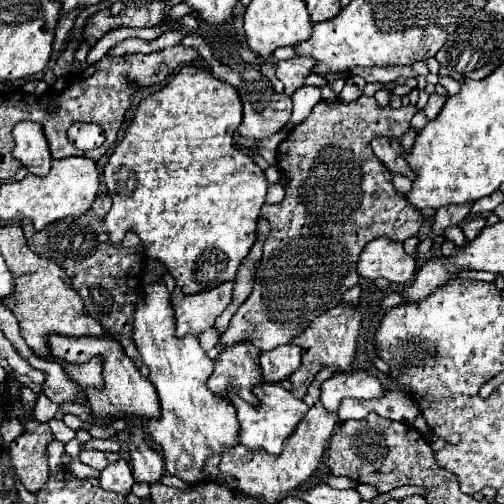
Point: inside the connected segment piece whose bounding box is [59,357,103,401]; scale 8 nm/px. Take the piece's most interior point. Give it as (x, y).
(87, 375)

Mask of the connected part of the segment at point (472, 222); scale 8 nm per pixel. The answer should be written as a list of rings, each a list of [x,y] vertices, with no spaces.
[[[473,217],[473,219],[467,219],[467,221],[463,223],[463,233],[465,233],[465,237],[467,237],[469,241],[473,241],[483,227],[485,227],[485,219],[483,219],[483,217]]]

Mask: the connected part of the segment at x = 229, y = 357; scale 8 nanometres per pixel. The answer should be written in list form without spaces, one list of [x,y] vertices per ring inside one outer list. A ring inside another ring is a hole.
[[[239,341],[239,345],[231,345],[231,349],[221,349],[215,359],[215,369],[207,379],[207,387],[223,401],[231,401],[231,389],[243,401],[259,405],[253,393],[255,385],[265,383],[259,369],[259,355],[259,349],[247,341]]]

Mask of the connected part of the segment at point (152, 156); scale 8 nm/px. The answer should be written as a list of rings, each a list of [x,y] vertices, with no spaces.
[[[181,67],[179,73],[175,73],[167,85],[155,89],[153,93],[147,93],[133,117],[131,117],[131,123],[127,125],[125,133],[123,133],[123,139],[115,145],[113,153],[109,155],[109,161],[103,169],[103,179],[105,179],[105,187],[107,187],[107,195],[111,197],[113,205],[111,205],[111,211],[105,215],[105,233],[107,237],[111,239],[111,243],[119,245],[125,235],[131,231],[135,233],[139,239],[141,239],[141,245],[143,245],[143,251],[147,257],[159,261],[167,273],[173,275],[175,283],[181,287],[181,291],[185,295],[195,295],[195,293],[203,293],[207,289],[213,289],[213,287],[219,287],[221,283],[225,281],[233,281],[235,275],[237,275],[237,269],[239,265],[243,263],[243,259],[247,257],[251,245],[255,243],[255,225],[257,225],[257,217],[259,217],[259,211],[265,203],[265,193],[267,193],[267,179],[263,175],[263,171],[241,151],[233,145],[233,135],[237,131],[237,127],[241,125],[241,117],[243,117],[243,103],[241,103],[241,97],[237,93],[235,87],[231,87],[229,83],[223,83],[219,79],[215,79],[207,69],[197,69],[197,67]]]

